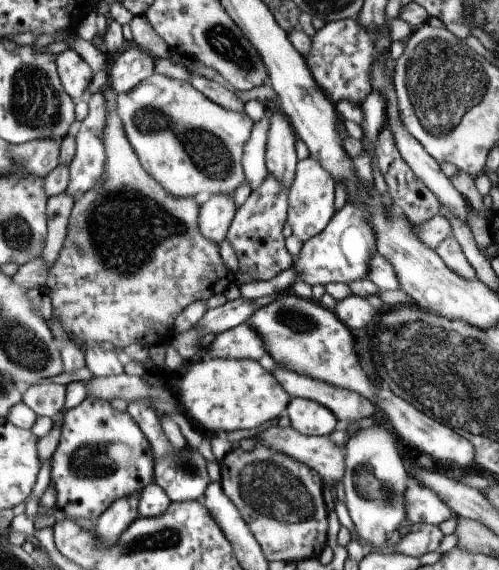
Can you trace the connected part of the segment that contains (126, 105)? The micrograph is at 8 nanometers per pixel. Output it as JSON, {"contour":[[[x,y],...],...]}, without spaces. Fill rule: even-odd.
{"contour":[[[158,72],[150,79],[140,82],[131,92],[119,94],[116,105],[118,115],[125,125],[127,138],[142,165],[168,193],[176,197],[195,197],[199,205],[203,205],[215,195],[233,195],[235,189],[246,181],[243,157],[255,125],[249,115],[224,109],[210,101],[191,82]]]}

